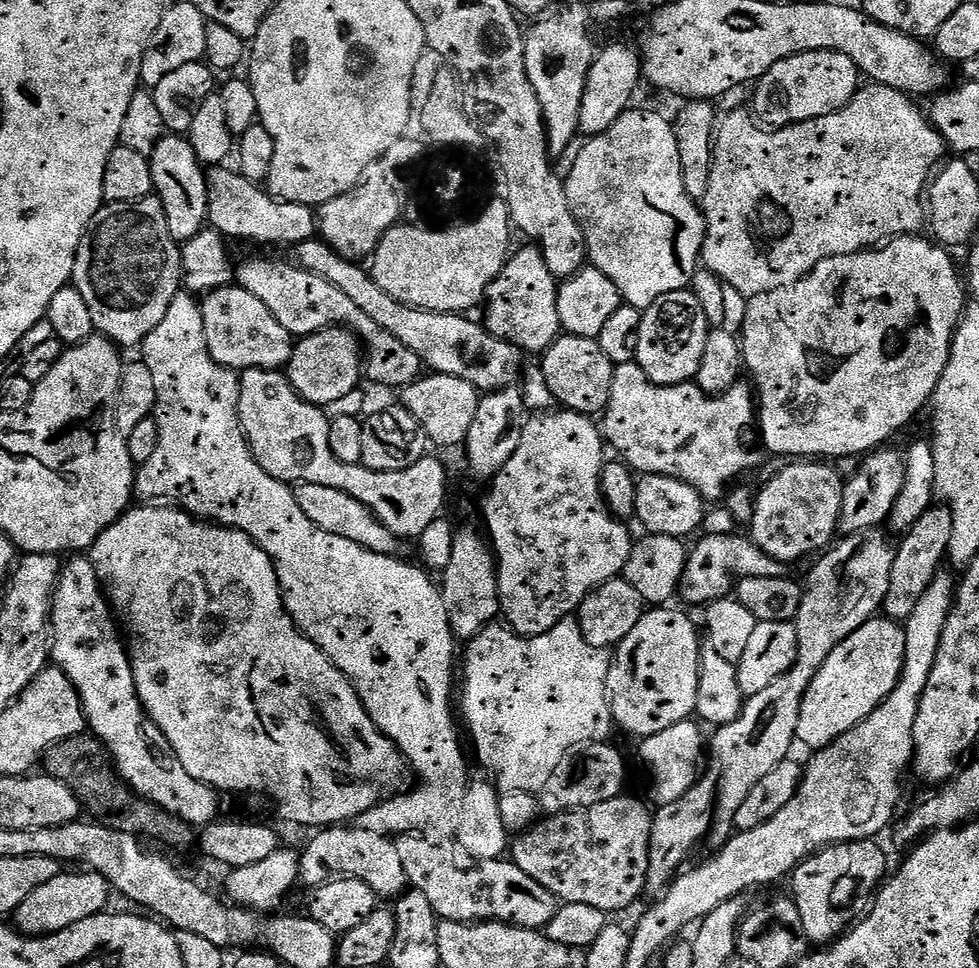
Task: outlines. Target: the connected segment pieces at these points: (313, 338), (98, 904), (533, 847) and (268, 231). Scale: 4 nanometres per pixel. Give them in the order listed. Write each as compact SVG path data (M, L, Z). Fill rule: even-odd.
M347 326L327 328L295 341L292 356L286 365L286 375L297 393L306 402L329 406L346 394L361 387L362 340Z
M64 870L50 882L35 888L30 897L16 908L14 922L25 935L47 936L58 930L68 929L74 922L80 922L83 918L101 914L109 905L107 902L110 894L112 895L112 887L108 877L100 872Z
M621 794L592 807L558 812L555 817L539 821L511 843L512 862L565 903L600 909L609 914L632 905L647 887L652 812L640 801L627 796Z
M212 166L206 172L210 216L214 221L215 231L221 236L233 236L236 240L254 240L258 244L295 246L317 235L318 216L309 205L279 199L261 187L257 181L247 180L243 172L235 167L228 167Z

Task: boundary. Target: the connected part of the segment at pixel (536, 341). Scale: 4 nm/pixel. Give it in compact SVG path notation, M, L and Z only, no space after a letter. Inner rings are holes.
M528 246L513 255L500 271L500 277L488 287L486 327L490 334L509 340L521 350L547 352L562 335L560 322L560 290L557 277L553 276L544 261L543 251L536 246Z

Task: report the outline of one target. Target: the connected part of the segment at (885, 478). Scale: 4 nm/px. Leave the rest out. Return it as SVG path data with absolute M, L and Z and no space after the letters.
M892 446L867 453L860 463L860 469L852 477L849 475L844 485L839 531L845 537L865 532L868 528L880 528L894 510L894 502L898 502L898 494L902 494L902 486L906 482L908 461L905 453L895 452Z

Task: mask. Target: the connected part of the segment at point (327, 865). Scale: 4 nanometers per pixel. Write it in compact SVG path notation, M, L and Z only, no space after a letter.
M330 826L314 835L316 836L311 840L306 850L303 849L301 855L299 879L303 883L319 886L328 884L332 880L341 880L343 878L358 879L367 886L372 887L377 897L380 898L384 898L384 896L399 897L409 887L410 883L406 874L406 866L402 864L402 854L398 854L393 839L359 826Z

